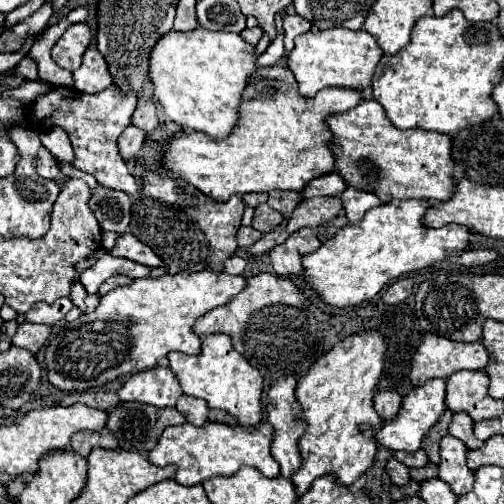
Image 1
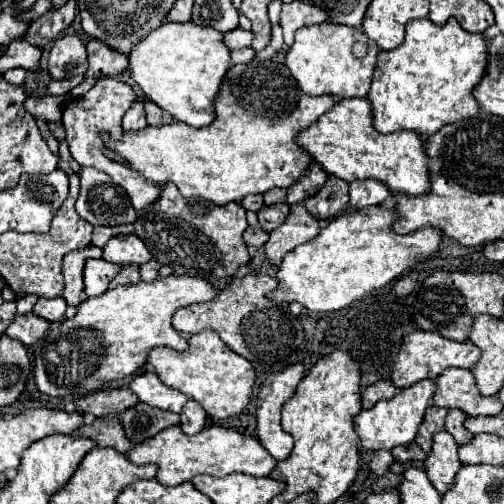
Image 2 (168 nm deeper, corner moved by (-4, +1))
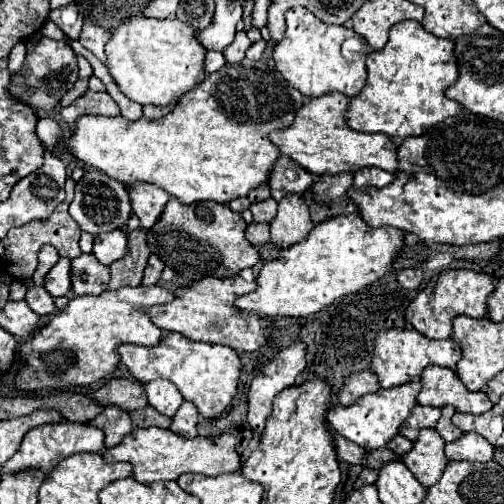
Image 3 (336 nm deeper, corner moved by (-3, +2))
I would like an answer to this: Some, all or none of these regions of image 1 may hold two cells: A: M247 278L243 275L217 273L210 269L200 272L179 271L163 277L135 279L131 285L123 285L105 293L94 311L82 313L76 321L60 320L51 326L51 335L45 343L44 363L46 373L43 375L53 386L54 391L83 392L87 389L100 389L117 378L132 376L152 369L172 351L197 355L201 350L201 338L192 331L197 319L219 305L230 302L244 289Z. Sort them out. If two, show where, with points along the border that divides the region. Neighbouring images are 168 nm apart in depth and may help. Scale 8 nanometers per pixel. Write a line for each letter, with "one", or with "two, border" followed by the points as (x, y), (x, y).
A: one

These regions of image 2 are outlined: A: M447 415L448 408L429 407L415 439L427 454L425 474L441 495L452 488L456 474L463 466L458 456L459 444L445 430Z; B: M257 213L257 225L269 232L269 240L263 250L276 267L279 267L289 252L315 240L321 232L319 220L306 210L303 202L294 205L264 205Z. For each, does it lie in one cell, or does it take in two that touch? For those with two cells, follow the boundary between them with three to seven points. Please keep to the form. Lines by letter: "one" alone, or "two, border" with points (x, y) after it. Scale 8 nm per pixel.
A: two, border (444, 429), (441, 429), (433, 437), (428, 455)
B: two, border (291, 205), (282, 223), (269, 233)

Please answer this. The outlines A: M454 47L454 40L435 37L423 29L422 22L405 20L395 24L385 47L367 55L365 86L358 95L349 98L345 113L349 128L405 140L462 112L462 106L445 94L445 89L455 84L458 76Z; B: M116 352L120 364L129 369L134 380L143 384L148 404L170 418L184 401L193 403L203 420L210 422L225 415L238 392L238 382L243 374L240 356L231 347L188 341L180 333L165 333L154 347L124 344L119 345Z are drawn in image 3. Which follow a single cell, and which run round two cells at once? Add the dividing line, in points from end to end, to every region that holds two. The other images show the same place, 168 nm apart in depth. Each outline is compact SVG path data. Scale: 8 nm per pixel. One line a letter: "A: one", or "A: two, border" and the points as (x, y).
A: one
B: two, border (143, 384), (157, 378), (170, 380), (177, 387), (184, 400)

